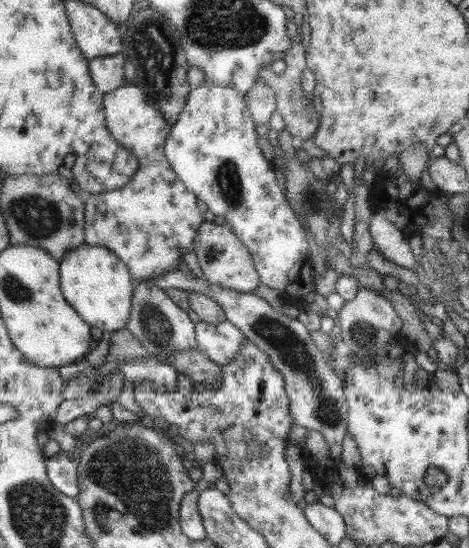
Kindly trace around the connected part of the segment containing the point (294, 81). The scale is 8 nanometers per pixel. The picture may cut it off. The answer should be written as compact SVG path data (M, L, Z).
M296 35L292 47L284 52L285 69L282 73L276 74L269 67L262 68L259 71L259 77L266 82L266 85L274 88L274 93L277 96L277 110L283 119L286 131L296 142L311 139L311 135L317 128L317 121L319 121L316 118L313 106L308 103L307 93L301 88L301 71L307 67L305 66L305 48L302 47L300 39L301 37Z

